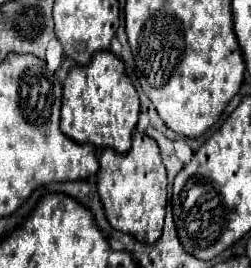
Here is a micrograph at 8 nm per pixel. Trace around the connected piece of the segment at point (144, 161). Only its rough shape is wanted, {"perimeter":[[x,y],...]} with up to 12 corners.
{"perimeter":[[154,138],[102,150],[98,194],[114,230],[154,244],[168,202]]}

